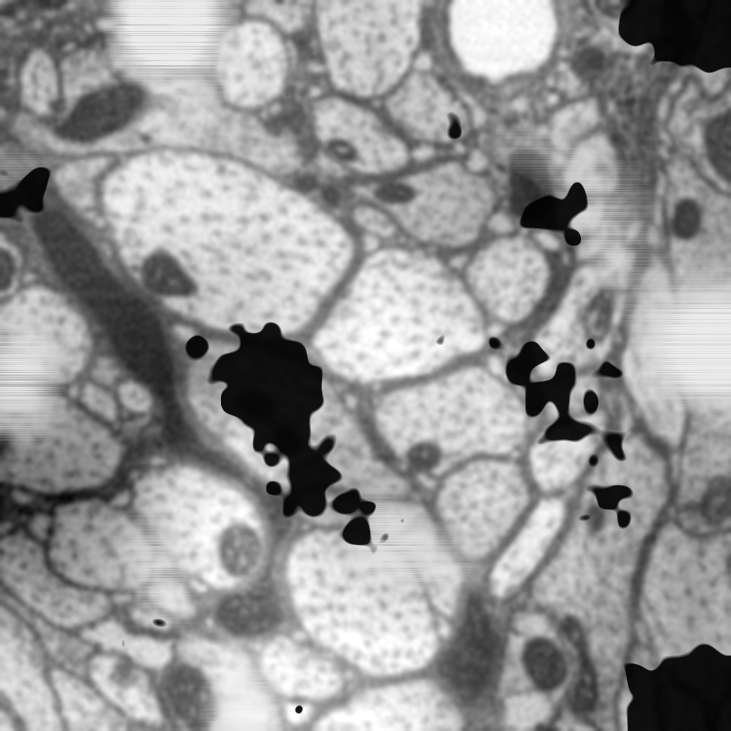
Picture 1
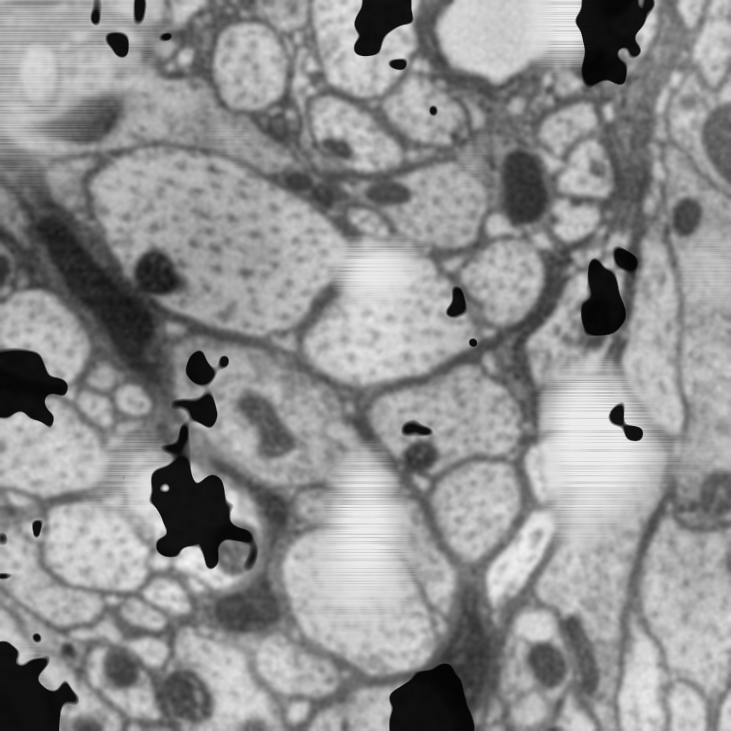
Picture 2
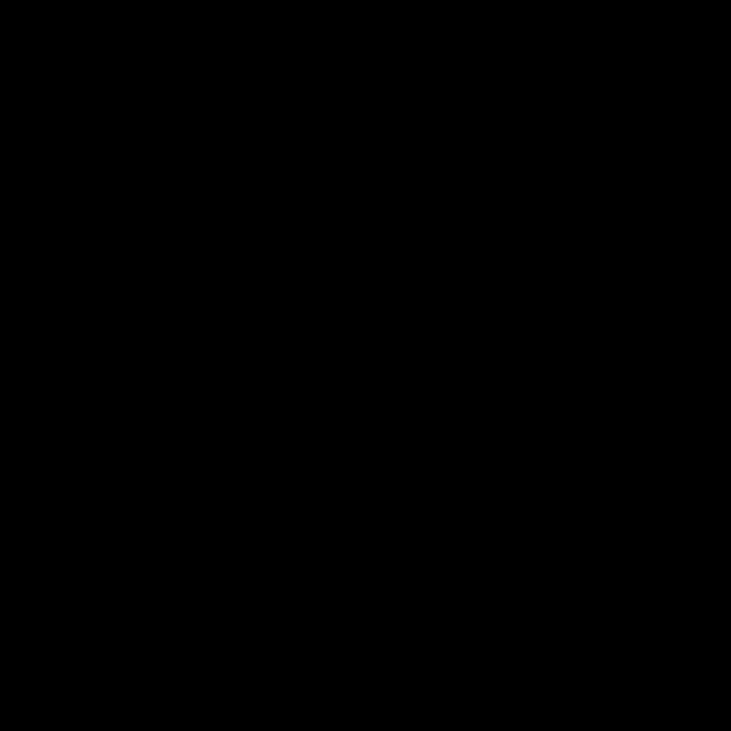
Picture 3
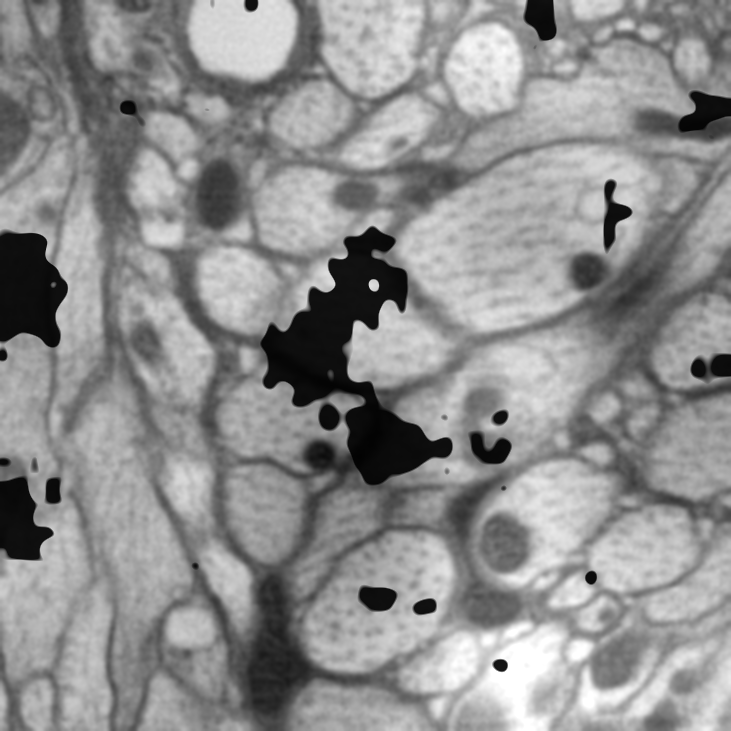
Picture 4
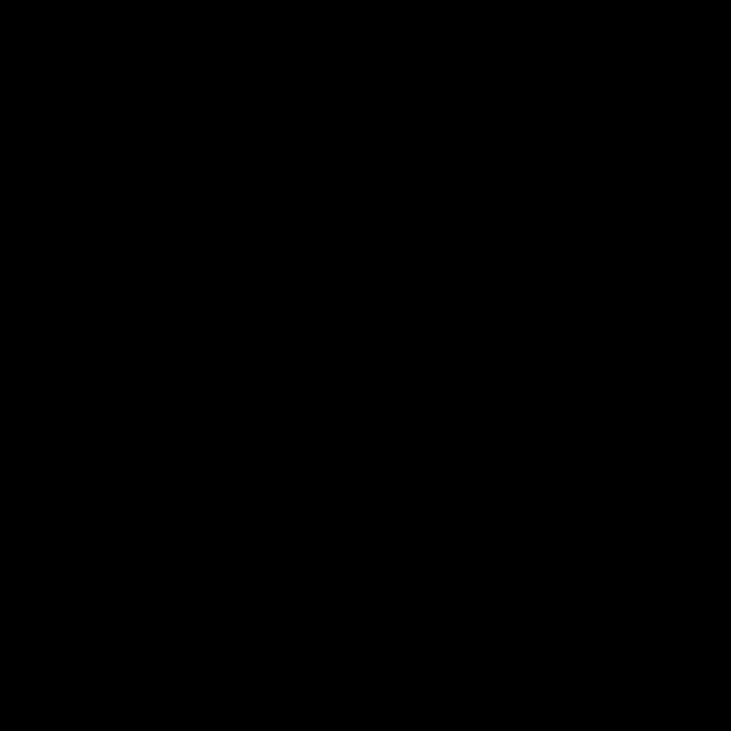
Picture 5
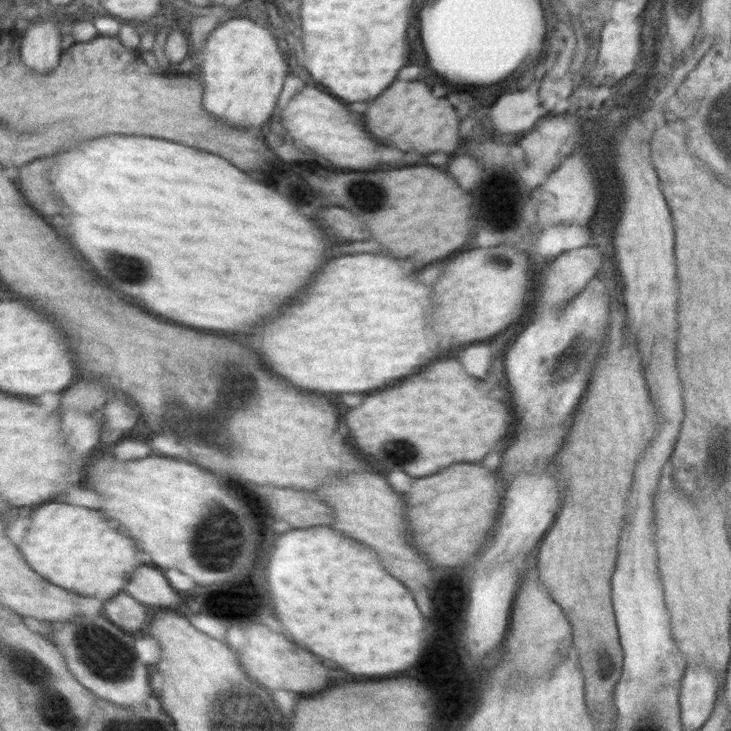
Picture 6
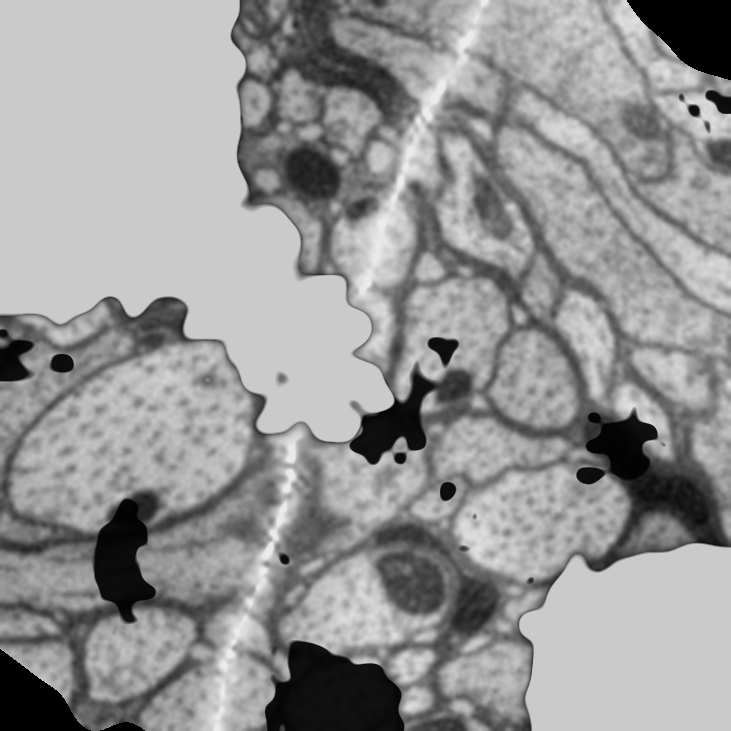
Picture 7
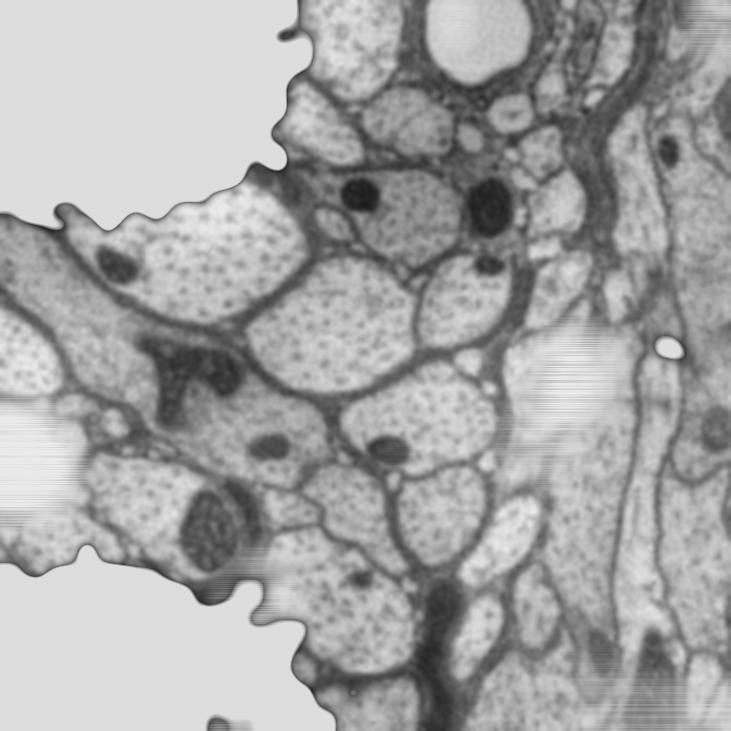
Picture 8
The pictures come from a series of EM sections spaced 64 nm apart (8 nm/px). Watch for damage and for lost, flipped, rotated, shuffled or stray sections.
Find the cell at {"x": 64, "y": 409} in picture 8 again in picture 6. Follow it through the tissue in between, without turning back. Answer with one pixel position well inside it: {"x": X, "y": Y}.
{"x": 88, "y": 397}

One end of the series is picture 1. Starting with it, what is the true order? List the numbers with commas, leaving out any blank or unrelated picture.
1, 2, 4, 6, 7, 8

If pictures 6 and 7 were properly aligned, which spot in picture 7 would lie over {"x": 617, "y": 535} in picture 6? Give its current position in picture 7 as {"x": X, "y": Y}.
{"x": 655, "y": 260}

